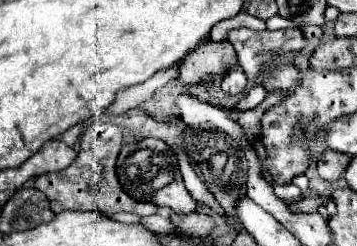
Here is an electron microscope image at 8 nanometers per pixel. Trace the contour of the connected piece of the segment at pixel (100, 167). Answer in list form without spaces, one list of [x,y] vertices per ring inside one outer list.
[[[107,121],[95,123],[93,127],[89,127],[85,131],[83,141],[81,141],[81,153],[67,169],[59,171],[59,173],[45,173],[45,175],[37,177],[35,187],[41,189],[49,197],[53,213],[61,213],[67,209],[71,209],[71,211],[99,211],[99,213],[129,211],[139,217],[157,213],[155,203],[141,203],[141,201],[135,201],[133,197],[125,195],[125,191],[115,175],[115,161],[121,151],[123,133],[125,133],[125,129],[115,123],[107,123]]]

